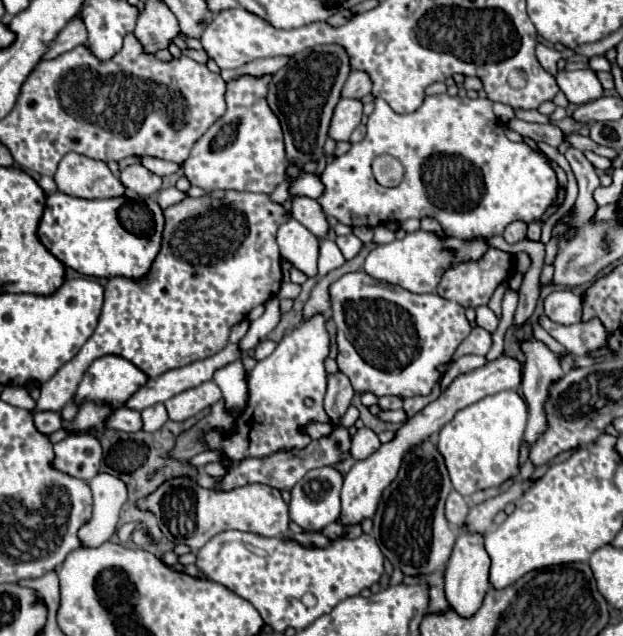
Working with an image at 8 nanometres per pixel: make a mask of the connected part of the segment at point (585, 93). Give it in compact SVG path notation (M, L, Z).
M591 68L571 70L571 72L561 70L557 74L557 84L563 90L563 94L567 96L567 100L577 106L603 96L603 86Z

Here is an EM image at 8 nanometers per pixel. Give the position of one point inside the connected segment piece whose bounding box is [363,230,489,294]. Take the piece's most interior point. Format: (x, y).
(416, 263)

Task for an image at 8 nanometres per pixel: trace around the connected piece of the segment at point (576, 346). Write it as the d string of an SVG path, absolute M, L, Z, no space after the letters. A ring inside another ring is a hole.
M539 316L539 324L567 350L571 350L577 356L585 356L601 346L605 346L605 328L599 320L591 322L577 322L573 326L563 326L547 316Z

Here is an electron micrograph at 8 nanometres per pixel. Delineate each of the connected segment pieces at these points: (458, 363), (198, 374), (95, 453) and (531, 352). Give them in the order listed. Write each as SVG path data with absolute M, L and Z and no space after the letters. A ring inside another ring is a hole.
M469 354L469 356L461 356L459 360L455 360L455 362L451 364L449 372L447 372L445 378L443 378L443 386L449 386L449 382L451 382L453 378L457 378L459 374L473 372L473 370L485 366L485 364L487 364L487 358L485 358L485 356L473 356L473 354Z
M227 344L221 352L217 352L217 356L197 360L193 364L187 364L185 368L175 368L175 370L169 370L169 372L157 376L157 378L147 380L147 384L131 396L131 400L127 402L127 408L143 410L153 404L161 404L183 390L189 390L189 388L195 388L203 382L213 380L213 374L219 368L223 368L239 358L241 358L239 344Z
M89 434L69 436L53 446L53 466L81 480L91 480L101 464L101 442Z
M521 340L519 342L521 352L525 354L525 372L523 372L523 396L529 404L529 422L525 430L525 440L527 444L533 444L537 436L545 430L545 412L543 412L543 402L547 398L547 388L551 382L559 380L565 372L559 362L559 358L545 348L539 340Z

